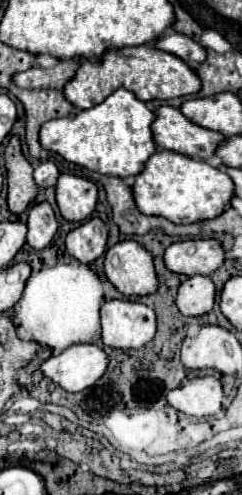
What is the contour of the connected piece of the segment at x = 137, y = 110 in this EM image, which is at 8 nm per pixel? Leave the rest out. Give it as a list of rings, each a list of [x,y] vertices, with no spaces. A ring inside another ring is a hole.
[[[120,87],[108,95],[102,103],[72,113],[68,117],[46,121],[40,127],[40,145],[46,151],[62,155],[66,161],[114,177],[138,175],[144,167],[144,161],[156,151],[150,123],[154,113],[146,107],[144,101],[136,99],[134,93]]]

